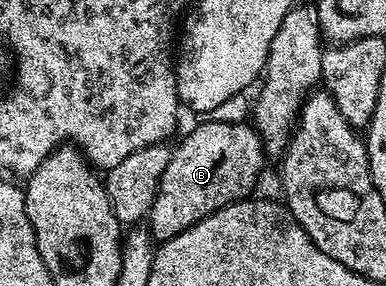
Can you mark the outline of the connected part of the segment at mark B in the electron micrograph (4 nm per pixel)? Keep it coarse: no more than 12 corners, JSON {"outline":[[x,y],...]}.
{"outline":[[207,119],[173,145],[148,217],[155,241],[247,199],[257,130]]}

